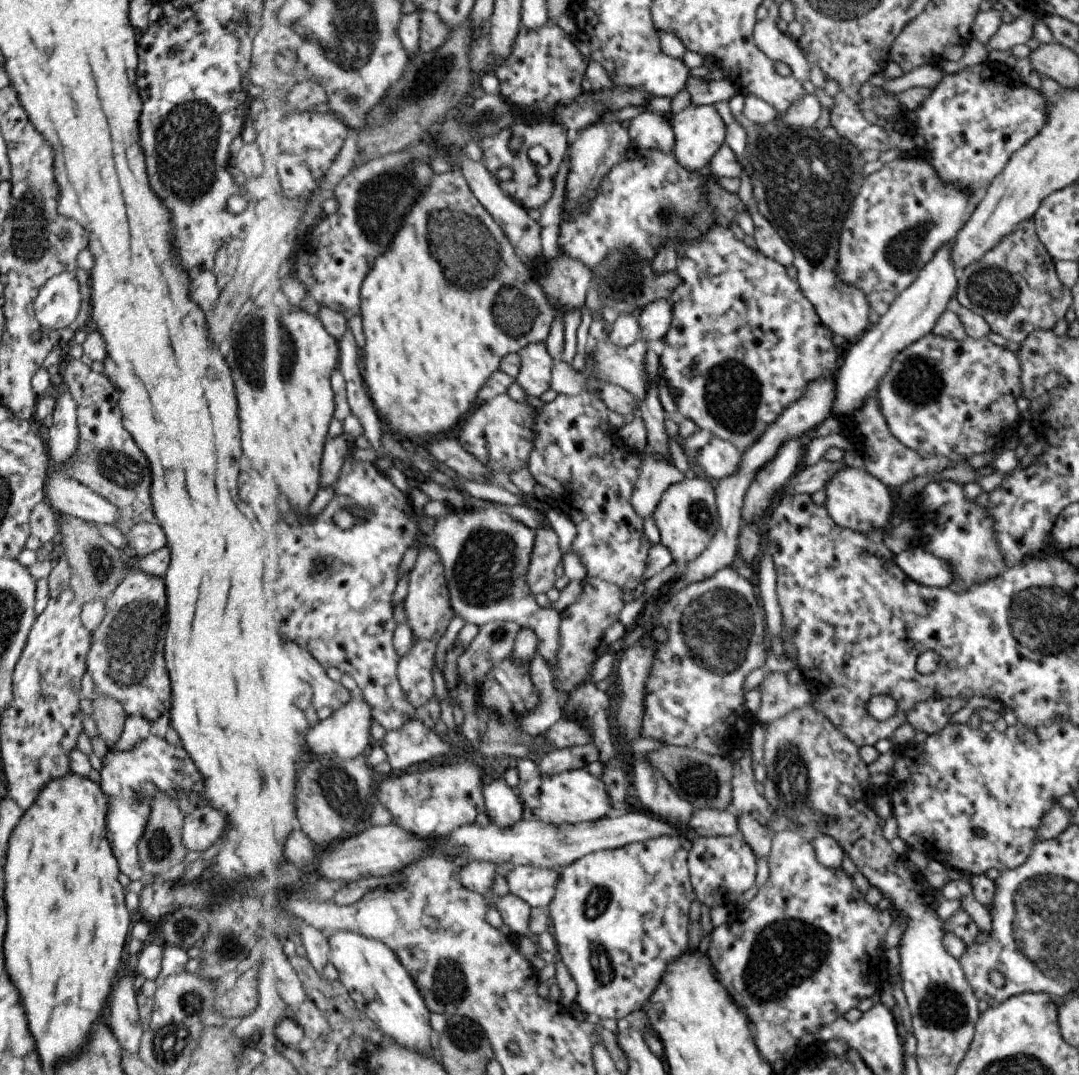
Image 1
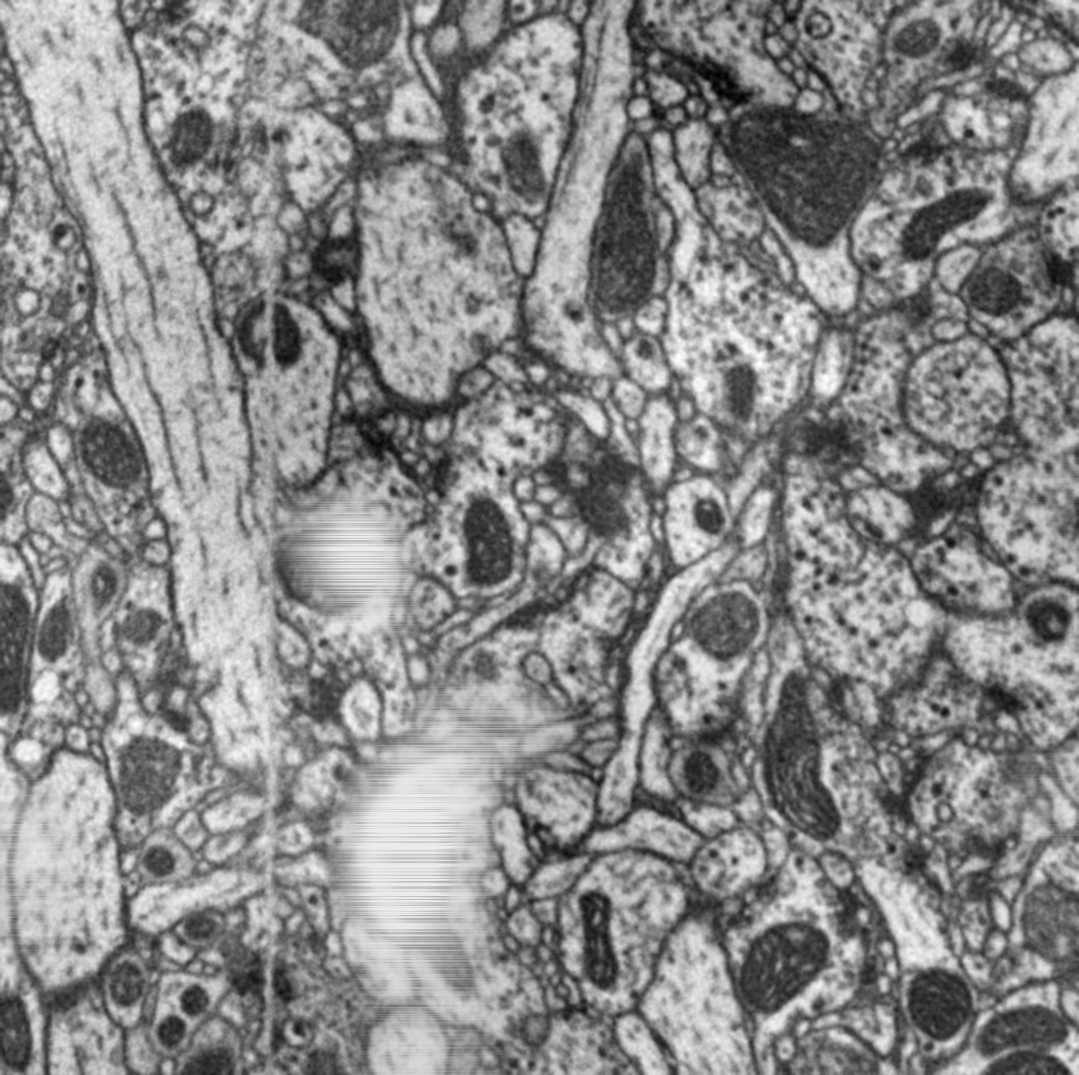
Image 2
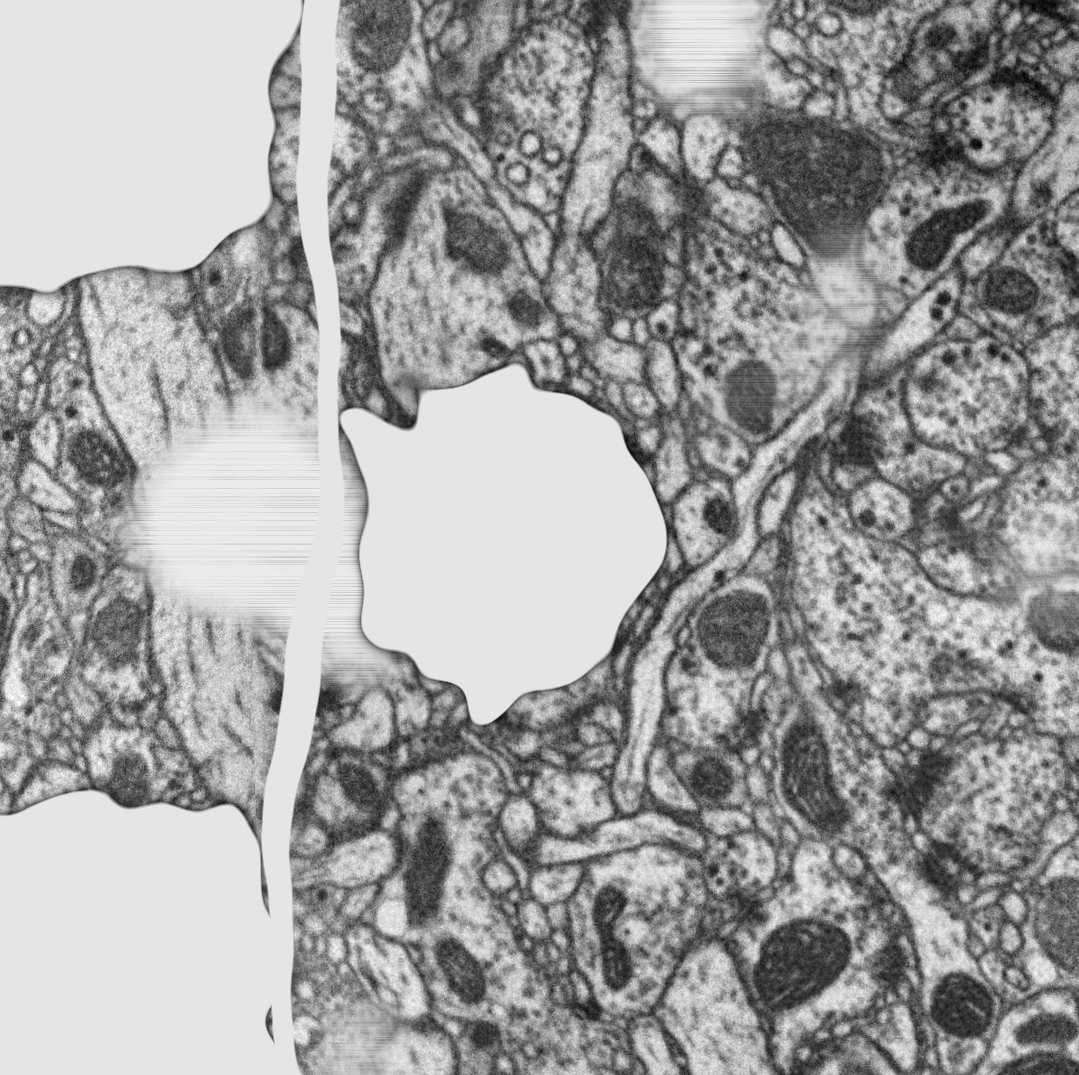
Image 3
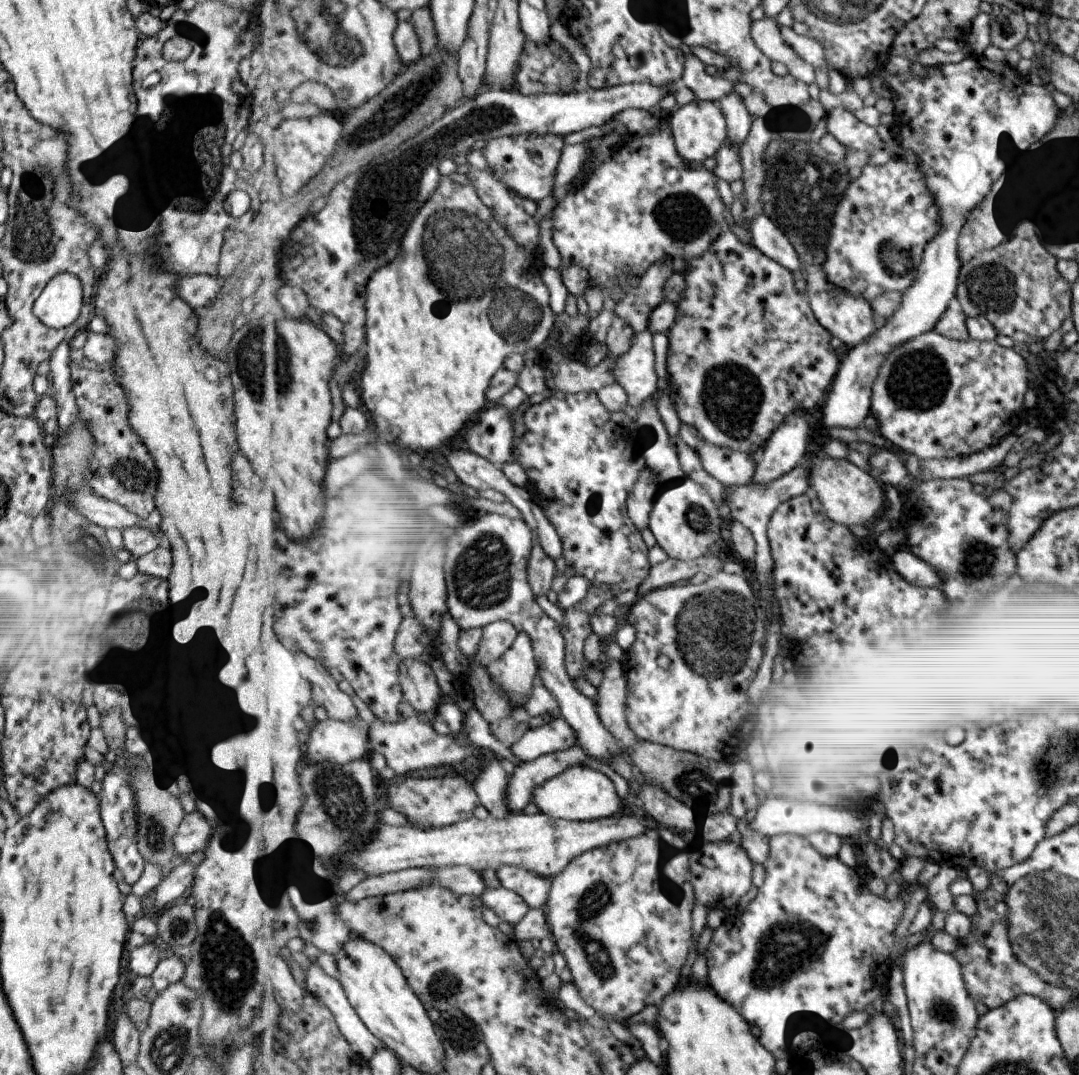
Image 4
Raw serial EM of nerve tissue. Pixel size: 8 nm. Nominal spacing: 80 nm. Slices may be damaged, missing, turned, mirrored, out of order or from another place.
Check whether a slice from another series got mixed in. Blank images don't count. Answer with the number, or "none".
none

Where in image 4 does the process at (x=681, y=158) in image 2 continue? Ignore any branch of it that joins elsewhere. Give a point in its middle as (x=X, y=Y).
(x=700, y=130)

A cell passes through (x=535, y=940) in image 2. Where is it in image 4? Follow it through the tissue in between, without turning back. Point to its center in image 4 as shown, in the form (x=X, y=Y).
(x=510, y=907)

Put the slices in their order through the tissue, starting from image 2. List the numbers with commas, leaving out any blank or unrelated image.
2, 3, 1, 4

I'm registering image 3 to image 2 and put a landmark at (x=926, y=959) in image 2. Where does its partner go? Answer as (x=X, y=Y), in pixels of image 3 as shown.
(x=945, y=960)

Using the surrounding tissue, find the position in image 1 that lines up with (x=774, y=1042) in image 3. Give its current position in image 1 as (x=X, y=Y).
(x=757, y=1041)

